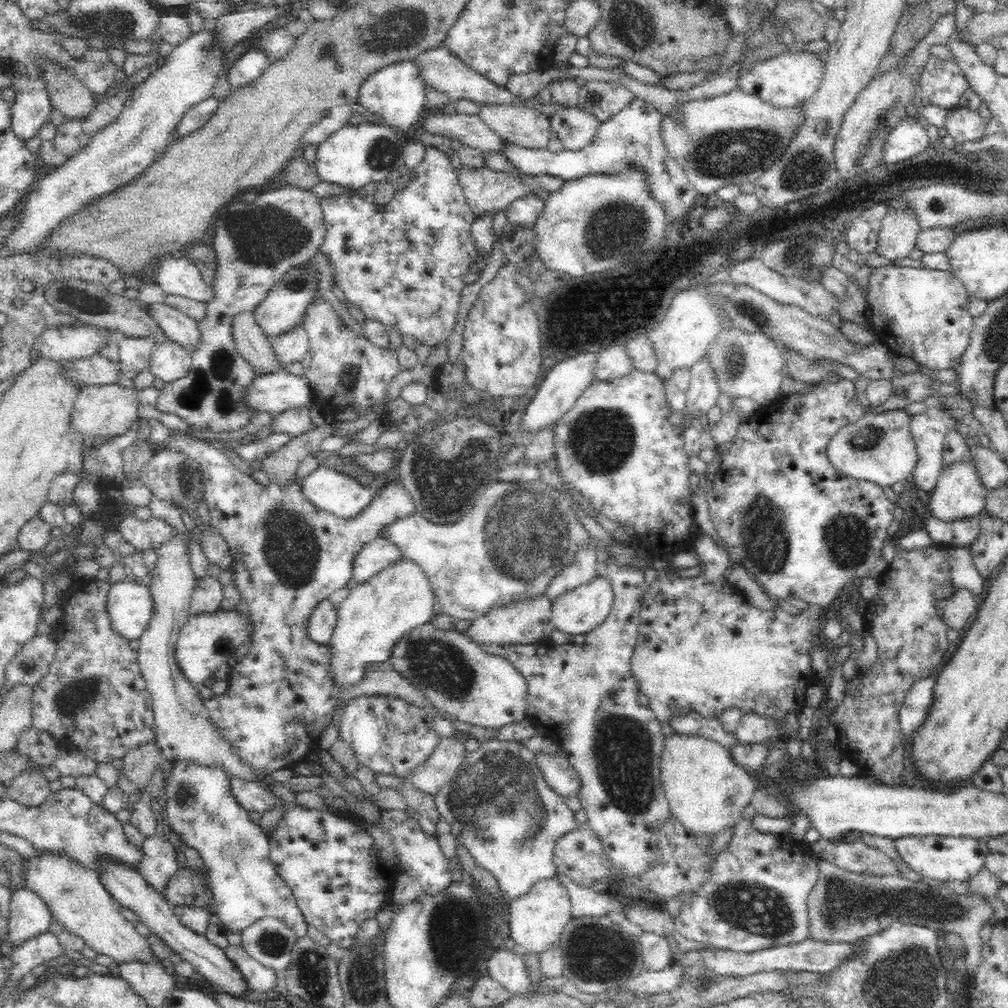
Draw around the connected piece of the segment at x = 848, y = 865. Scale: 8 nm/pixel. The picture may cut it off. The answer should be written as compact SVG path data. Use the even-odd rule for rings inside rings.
M820 838L818 842L811 842L811 849L817 856L823 858L823 860L843 870L856 873L867 870L869 875L872 876L900 876L900 872L898 872L894 860L888 858L885 854L880 852L880 850L866 846L860 839L854 842L846 842L844 839L830 841Z

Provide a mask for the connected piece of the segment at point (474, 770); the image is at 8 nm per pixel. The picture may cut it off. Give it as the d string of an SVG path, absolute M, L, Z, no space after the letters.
M496 738L483 741L478 750L468 752L454 778L435 794L441 819L448 822L454 838L468 851L473 862L496 879L497 890L508 902L526 896L544 878L557 879L559 873L553 862L556 842L579 825L564 797L545 781L533 756L534 752L520 742Z

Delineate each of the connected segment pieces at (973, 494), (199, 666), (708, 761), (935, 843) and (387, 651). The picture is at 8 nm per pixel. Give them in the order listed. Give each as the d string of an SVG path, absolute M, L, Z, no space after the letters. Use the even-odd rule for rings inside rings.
M968 458L954 462L950 466L944 465L934 490L931 490L932 499L930 504L928 503L930 514L940 522L963 521L978 516L985 508L988 494L988 490L982 486L979 480L972 463L968 462Z
M221 609L215 614L190 615L179 630L173 646L176 664L189 683L199 691L204 682L218 670L218 666L230 658L240 644L250 640L250 636L248 615L240 615L236 610Z
M678 734L664 737L661 752L661 785L670 813L676 816L692 835L716 836L727 828L734 829L736 822L743 818L753 792L757 789L751 772L740 766L732 757L730 748L720 742L693 734Z
M963 835L908 836L894 840L894 845L908 867L924 880L965 882L974 878L986 866L986 858L991 854L988 840L989 838L968 838Z
M408 558L388 566L368 582L351 588L348 596L338 604L337 623L326 644L329 648L327 668L335 684L344 691L348 690L366 676L372 664L390 661L400 638L435 616L434 604L428 579Z

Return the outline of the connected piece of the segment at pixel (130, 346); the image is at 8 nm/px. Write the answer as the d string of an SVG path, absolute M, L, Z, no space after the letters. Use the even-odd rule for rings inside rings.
M124 337L120 338L118 344L120 372L114 384L126 391L138 392L134 378L138 377L142 370L149 368L152 350L156 343L148 339Z

